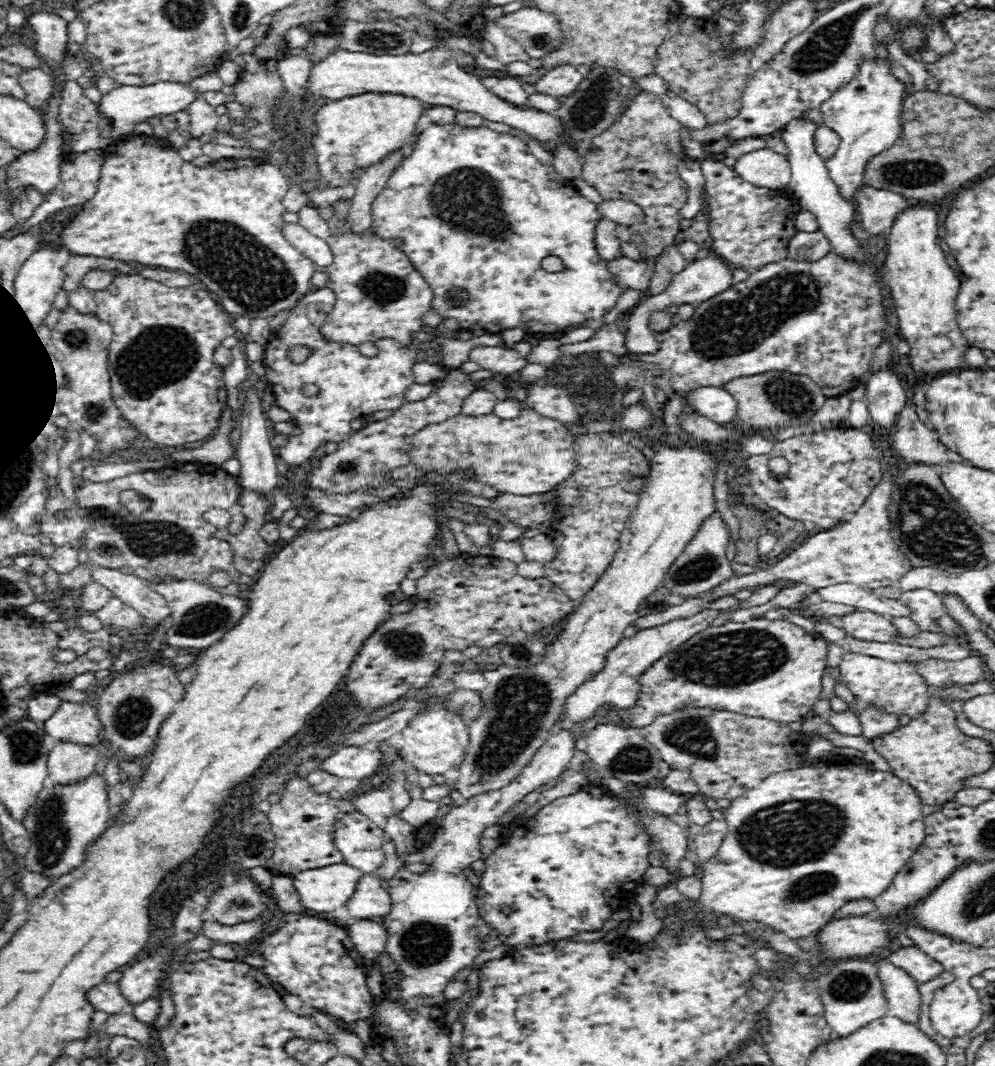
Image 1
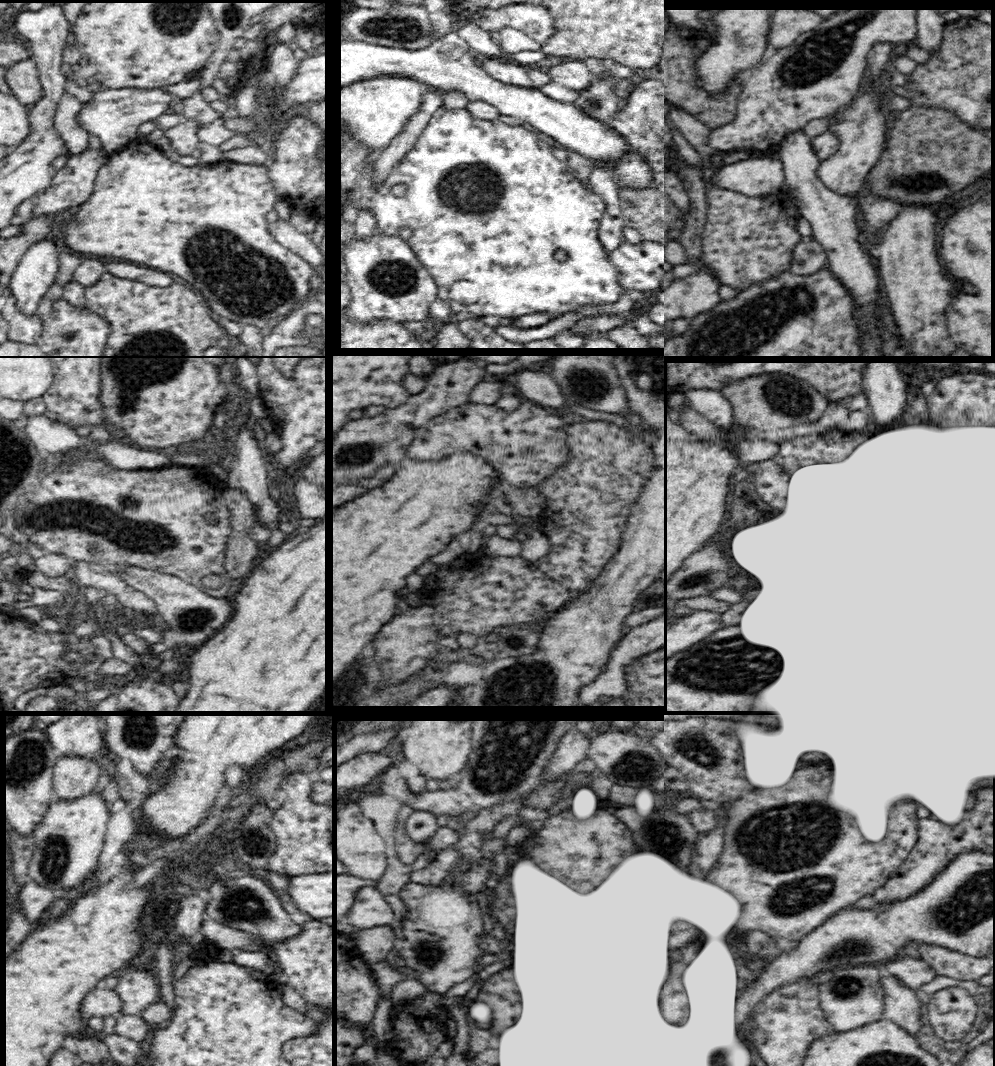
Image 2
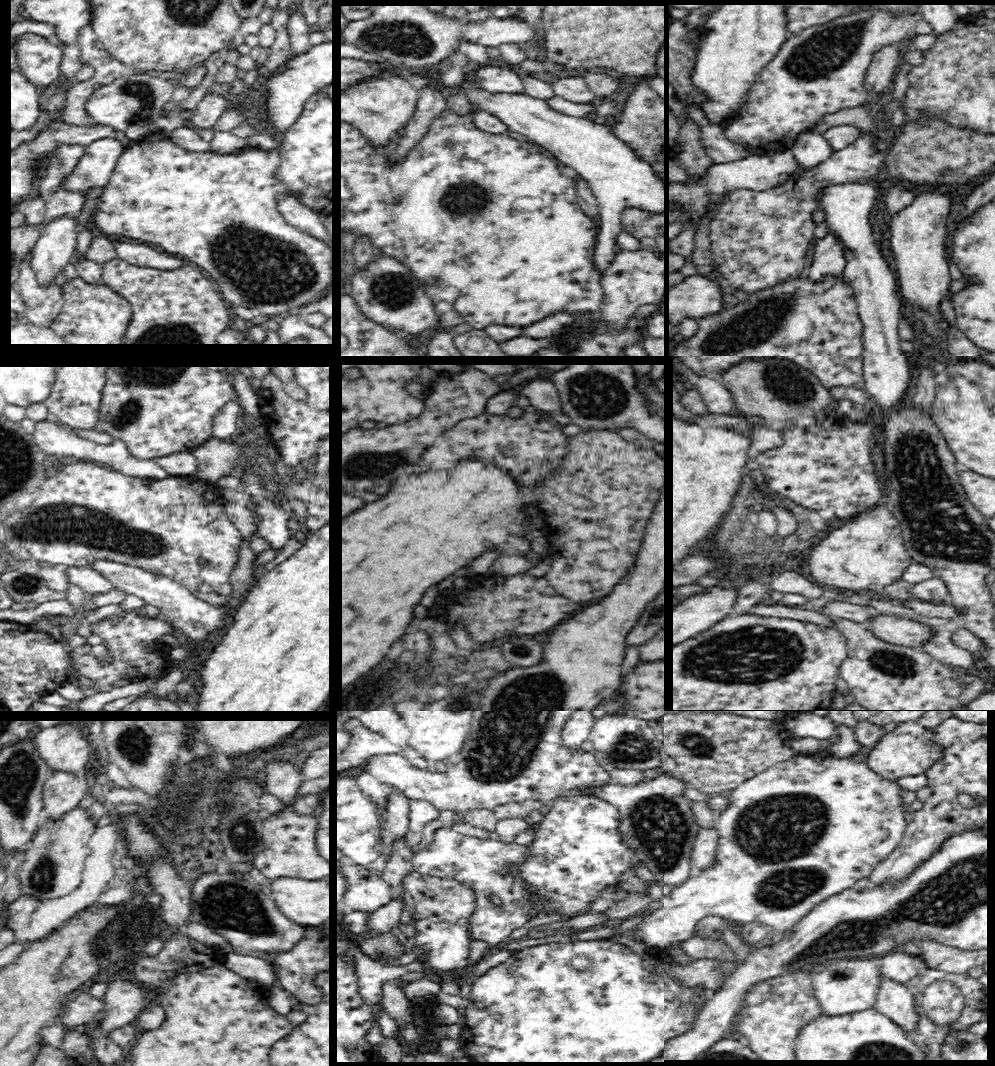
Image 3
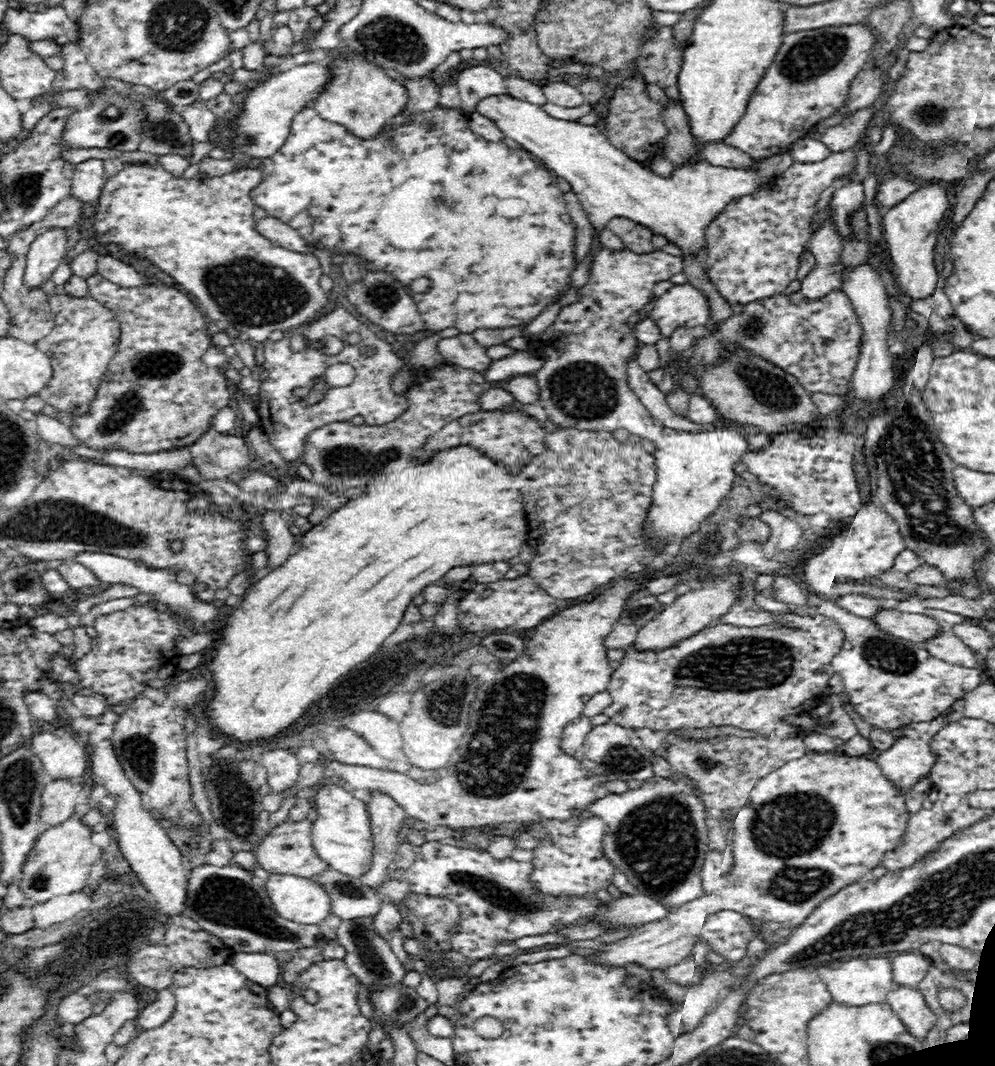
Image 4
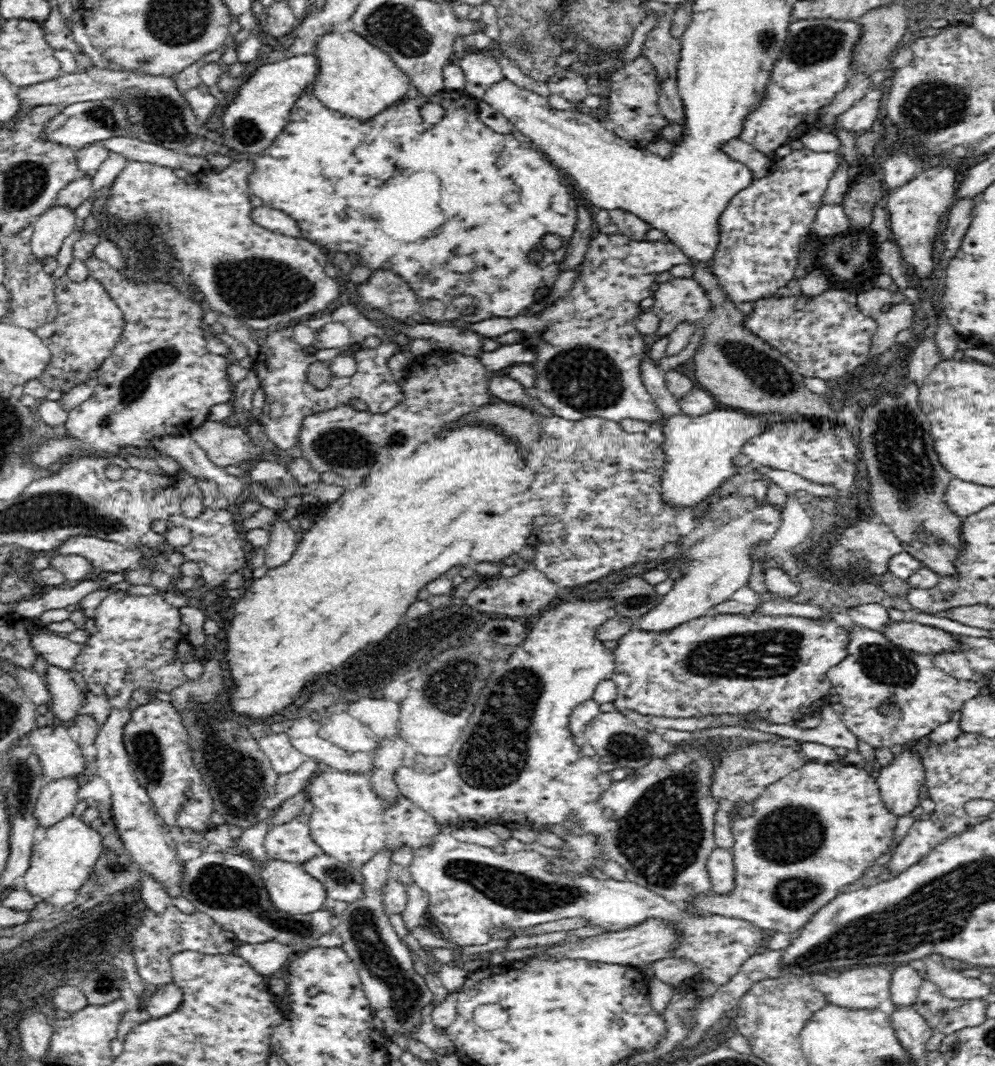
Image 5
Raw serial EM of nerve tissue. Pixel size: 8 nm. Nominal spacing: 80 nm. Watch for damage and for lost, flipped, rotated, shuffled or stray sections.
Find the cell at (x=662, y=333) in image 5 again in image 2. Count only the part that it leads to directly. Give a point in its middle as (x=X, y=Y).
(x=685, y=299)

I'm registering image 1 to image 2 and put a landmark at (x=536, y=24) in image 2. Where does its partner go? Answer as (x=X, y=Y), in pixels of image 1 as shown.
(x=527, y=32)

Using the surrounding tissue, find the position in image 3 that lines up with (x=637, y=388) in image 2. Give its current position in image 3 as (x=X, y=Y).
(x=647, y=403)

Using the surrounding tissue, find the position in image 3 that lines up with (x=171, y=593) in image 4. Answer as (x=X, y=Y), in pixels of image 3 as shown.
(x=171, y=595)

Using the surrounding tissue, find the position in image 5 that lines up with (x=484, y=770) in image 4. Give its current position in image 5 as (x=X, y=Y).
(x=487, y=761)

